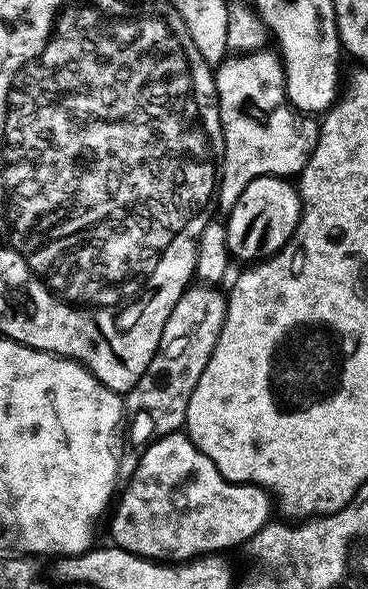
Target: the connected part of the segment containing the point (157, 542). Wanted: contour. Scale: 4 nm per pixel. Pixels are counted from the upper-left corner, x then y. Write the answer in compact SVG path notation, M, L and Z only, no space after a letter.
M186 433L167 434L155 440L138 458L139 463L136 464L127 487L124 490L122 487L118 495L117 505L114 507L115 515L111 518L110 541L125 552L150 558L153 562L189 562L193 558L202 558L205 554L231 552L227 550L241 545L242 542L243 545L250 543L255 533L272 521L272 495L261 486L230 482L225 476L221 476L217 464L213 464L213 460L209 460L205 452L198 450Z

